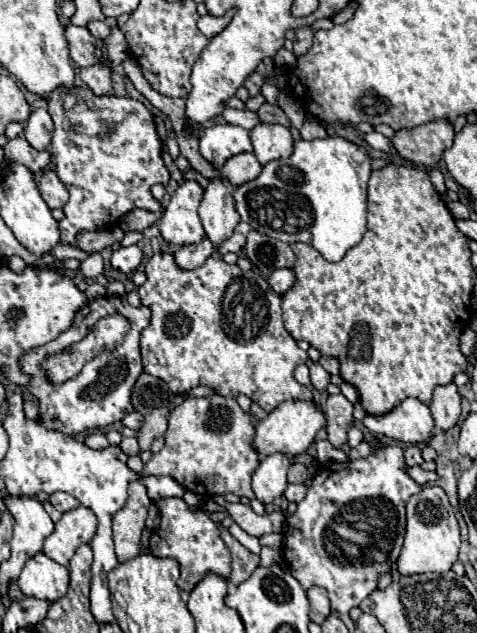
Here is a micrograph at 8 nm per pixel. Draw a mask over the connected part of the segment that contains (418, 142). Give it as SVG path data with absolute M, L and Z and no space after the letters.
M450 119L428 121L414 129L396 131L392 139L394 149L414 165L432 167L440 161L444 149L454 143L454 125Z

